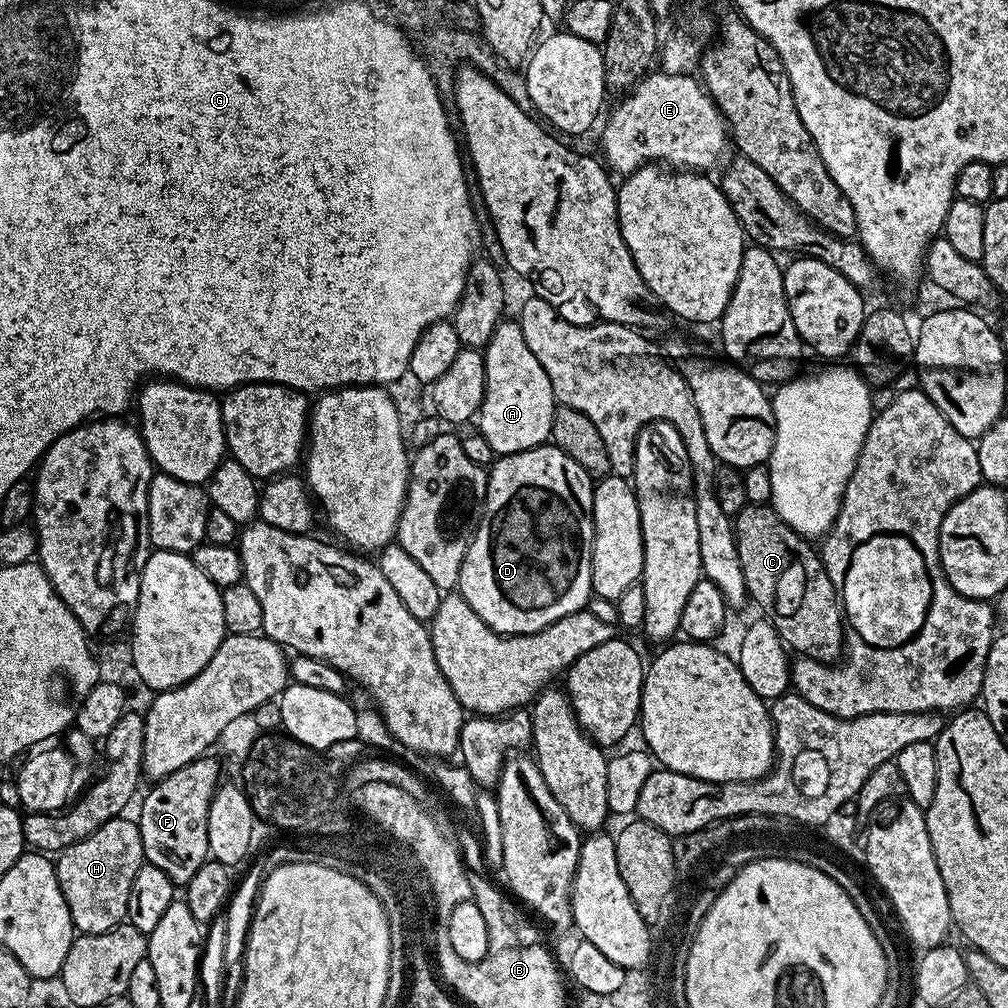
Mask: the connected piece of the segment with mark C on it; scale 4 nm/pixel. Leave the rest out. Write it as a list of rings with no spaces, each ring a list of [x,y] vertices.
[[[749,504],[734,517],[734,527],[738,558],[742,562],[742,572],[751,603],[756,603],[764,611],[761,613],[792,652],[794,650],[796,654],[812,662],[817,660],[817,665],[820,666],[835,665],[846,652],[846,621],[839,591],[828,571],[824,569],[821,553],[817,549],[815,552],[808,545],[811,543],[797,534],[771,506]]]

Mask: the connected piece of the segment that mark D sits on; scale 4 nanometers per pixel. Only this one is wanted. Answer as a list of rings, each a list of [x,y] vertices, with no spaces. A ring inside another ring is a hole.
[[[545,442],[538,448],[522,450],[509,456],[500,456],[491,465],[488,472],[488,489],[484,499],[484,513],[480,515],[480,525],[476,527],[476,534],[472,541],[468,543],[466,558],[462,562],[460,571],[460,582],[458,585],[459,595],[470,602],[470,610],[482,618],[493,630],[502,636],[532,636],[538,630],[566,618],[566,614],[583,612],[587,609],[588,601],[592,599],[592,539],[594,530],[592,529],[592,490],[594,481],[592,477],[574,462],[574,458],[567,456],[562,450],[558,450],[551,443]]]

